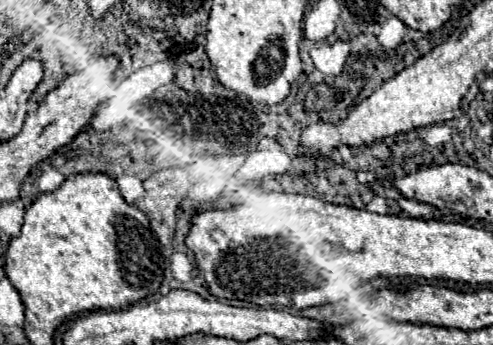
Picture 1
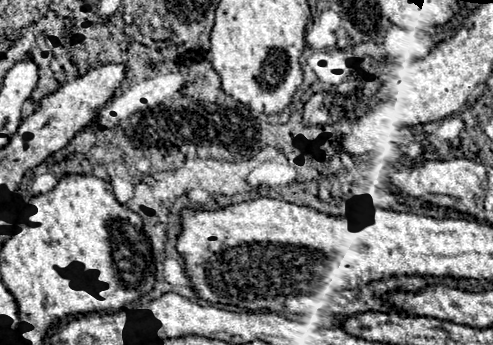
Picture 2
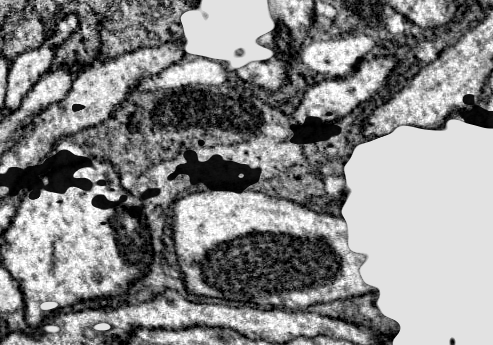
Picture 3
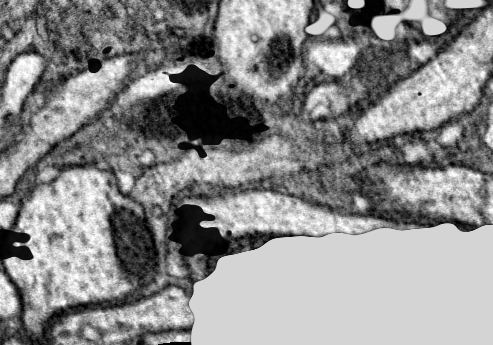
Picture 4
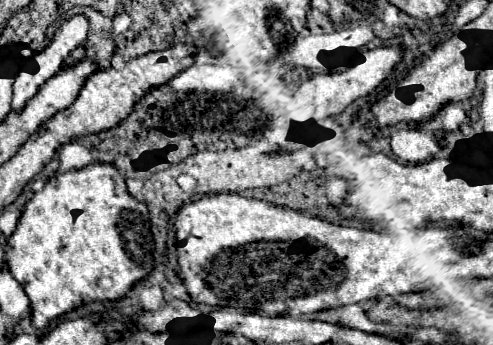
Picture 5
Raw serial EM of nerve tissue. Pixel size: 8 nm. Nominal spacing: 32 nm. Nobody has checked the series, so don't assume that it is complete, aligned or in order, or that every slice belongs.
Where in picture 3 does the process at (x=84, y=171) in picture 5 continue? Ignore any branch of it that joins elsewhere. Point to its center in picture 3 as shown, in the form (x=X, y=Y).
(x=77, y=236)

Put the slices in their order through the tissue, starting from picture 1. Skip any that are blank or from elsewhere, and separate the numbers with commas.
1, 2, 4, 3, 5

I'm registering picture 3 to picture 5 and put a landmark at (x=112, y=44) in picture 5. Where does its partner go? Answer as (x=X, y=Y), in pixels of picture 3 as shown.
(x=107, y=38)

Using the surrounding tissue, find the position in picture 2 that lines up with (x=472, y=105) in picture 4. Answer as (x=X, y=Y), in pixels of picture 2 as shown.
(x=475, y=97)

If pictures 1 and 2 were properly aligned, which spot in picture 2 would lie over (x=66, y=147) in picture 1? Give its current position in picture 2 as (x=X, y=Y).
(x=59, y=151)

